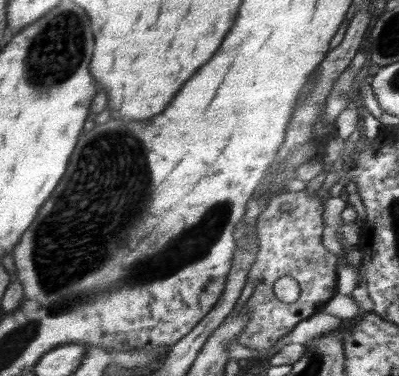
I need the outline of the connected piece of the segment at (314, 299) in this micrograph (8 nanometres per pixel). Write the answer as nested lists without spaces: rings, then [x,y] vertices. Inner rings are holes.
[[[286,191],[269,202],[263,209],[257,222],[257,236],[259,237],[259,250],[255,262],[247,274],[247,281],[255,284],[252,295],[246,302],[245,309],[249,309],[249,322],[239,336],[237,342],[247,349],[262,351],[276,344],[277,340],[289,334],[301,321],[307,320],[311,315],[319,313],[323,306],[336,292],[338,256],[330,253],[322,242],[325,221],[323,221],[323,202],[317,195],[309,195],[305,191]],[[285,275],[293,277],[300,287],[299,298],[293,303],[286,304],[276,298],[273,287],[275,281]]]

